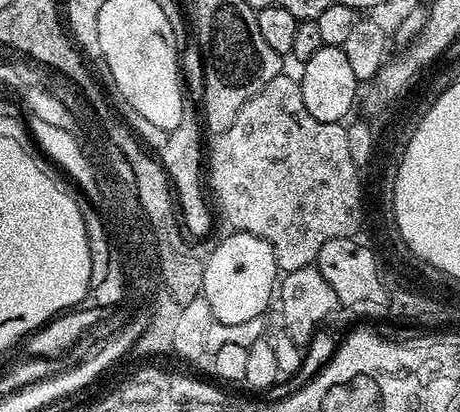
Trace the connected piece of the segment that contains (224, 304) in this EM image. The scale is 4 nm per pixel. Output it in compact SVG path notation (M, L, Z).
M238 231L228 234L211 254L206 254L203 262L203 296L214 320L226 325L236 325L246 323L248 319L257 319L268 312L267 304L273 301L281 271L275 262L273 247L269 247L265 239Z

